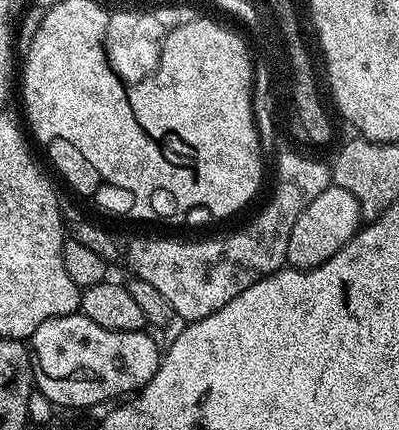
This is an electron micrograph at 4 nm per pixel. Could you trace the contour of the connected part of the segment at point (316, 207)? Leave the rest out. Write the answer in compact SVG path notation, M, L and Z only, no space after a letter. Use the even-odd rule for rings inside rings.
M326 188L305 210L301 210L301 218L293 222L293 234L289 234L289 250L287 251L287 264L292 268L316 268L324 264L337 250L341 250L355 237L361 227L361 217L357 198L349 194L349 190Z

